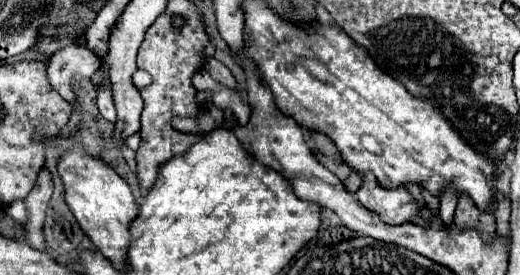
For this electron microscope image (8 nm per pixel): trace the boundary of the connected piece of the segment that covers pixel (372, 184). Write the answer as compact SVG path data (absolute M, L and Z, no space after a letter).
M370 172L362 178L362 186L356 192L356 200L364 208L378 214L382 222L392 226L408 222L414 214L420 212L420 206L414 202L408 188L384 190L382 186L378 186L376 178Z

